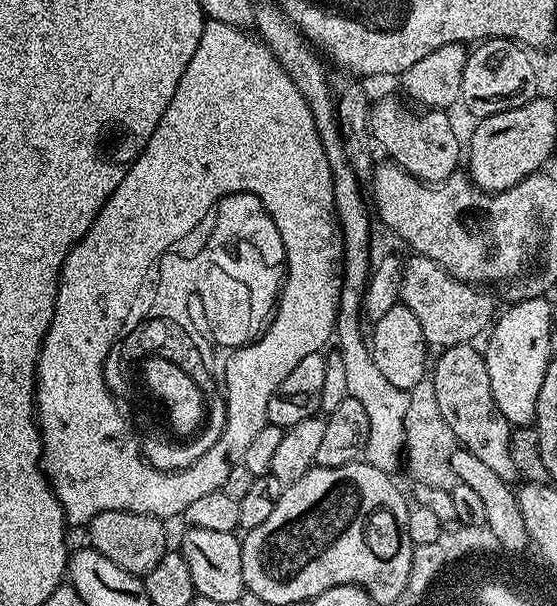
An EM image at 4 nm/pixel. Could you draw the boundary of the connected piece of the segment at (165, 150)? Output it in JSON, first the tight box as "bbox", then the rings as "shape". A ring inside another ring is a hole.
{"bbox":[35,19,344,525],"shape":[[[207,19],[203,24],[201,45],[197,45],[197,53],[193,53],[193,61],[189,61],[189,69],[185,69],[185,73],[177,85],[177,93],[173,93],[173,101],[169,101],[157,129],[153,129],[153,137],[149,137],[145,149],[136,157],[135,162],[131,164],[131,168],[125,173],[121,185],[117,185],[117,189],[107,198],[105,205],[97,213],[93,225],[85,232],[78,243],[73,244],[71,251],[65,257],[63,268],[59,274],[59,288],[57,289],[53,321],[43,338],[43,344],[39,350],[37,369],[35,370],[35,413],[39,424],[39,435],[43,439],[43,458],[41,460],[43,474],[46,475],[57,501],[62,505],[63,515],[68,524],[80,523],[80,525],[86,525],[90,523],[93,517],[97,517],[97,513],[105,513],[106,511],[141,513],[142,515],[151,515],[155,519],[170,521],[174,515],[175,518],[182,516],[183,511],[189,509],[189,504],[192,501],[198,501],[199,498],[214,491],[221,491],[225,485],[225,480],[229,477],[229,472],[238,463],[243,462],[245,449],[249,449],[249,445],[257,438],[257,433],[261,433],[261,429],[268,426],[267,406],[269,405],[269,397],[273,397],[273,389],[277,389],[277,385],[281,385],[281,381],[285,381],[285,377],[289,377],[290,371],[297,366],[297,361],[301,361],[301,357],[309,357],[309,353],[323,351],[326,348],[326,343],[332,342],[335,318],[339,312],[339,294],[343,288],[344,258],[343,234],[339,232],[339,218],[335,216],[333,177],[329,169],[329,159],[325,157],[325,149],[321,137],[317,133],[313,113],[309,109],[305,97],[301,97],[301,89],[297,89],[297,85],[293,85],[289,73],[285,73],[285,69],[281,69],[277,57],[262,39],[228,23],[222,23],[216,19]],[[242,191],[253,193],[256,199],[261,200],[267,206],[267,211],[273,217],[273,225],[277,225],[277,233],[281,233],[281,241],[287,254],[287,270],[283,280],[283,289],[273,312],[273,318],[268,322],[263,334],[258,339],[248,343],[246,347],[237,347],[226,356],[227,368],[225,366],[222,368],[221,383],[225,388],[227,424],[224,425],[219,440],[204,455],[194,456],[191,459],[189,469],[184,471],[174,469],[158,471],[153,464],[146,463],[142,459],[144,456],[141,454],[141,443],[137,435],[135,439],[136,428],[127,423],[125,417],[119,412],[116,396],[111,396],[111,391],[107,388],[107,381],[102,376],[103,362],[109,359],[111,355],[110,346],[113,345],[113,336],[121,333],[123,327],[131,318],[133,297],[141,282],[141,271],[147,271],[148,264],[157,261],[161,257],[161,253],[182,244],[179,242],[190,231],[194,232],[199,224],[210,216],[215,204],[221,197],[241,193]]]}

